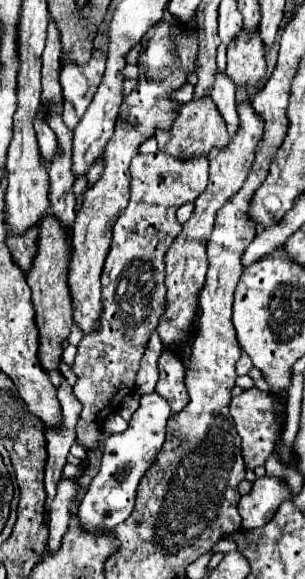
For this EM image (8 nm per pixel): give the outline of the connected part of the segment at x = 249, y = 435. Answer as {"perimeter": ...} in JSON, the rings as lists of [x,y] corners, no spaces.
{"perimeter":[[[249,388],[243,390],[239,396],[235,396],[229,404],[231,408],[231,416],[235,420],[235,428],[243,440],[243,458],[245,458],[245,466],[249,470],[255,470],[257,466],[263,466],[265,460],[273,454],[275,450],[275,442],[281,438],[279,436],[279,424],[275,420],[275,398],[269,392],[263,392],[259,388]]]}

